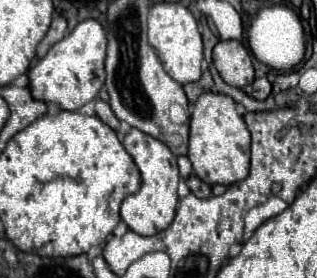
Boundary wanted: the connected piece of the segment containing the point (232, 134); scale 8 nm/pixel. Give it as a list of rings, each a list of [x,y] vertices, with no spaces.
[[[206,91],[206,93],[202,93],[202,97],[198,97],[198,101],[194,103],[192,117],[190,117],[188,159],[192,161],[194,173],[202,181],[206,181],[208,185],[216,185],[216,183],[232,185],[232,183],[242,181],[242,179],[248,177],[248,169],[250,169],[250,133],[246,129],[244,119],[236,111],[236,103],[234,103],[232,97],[220,95],[220,93],[212,93],[212,91]]]

